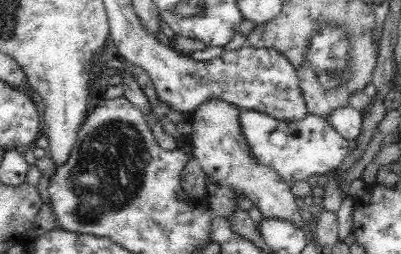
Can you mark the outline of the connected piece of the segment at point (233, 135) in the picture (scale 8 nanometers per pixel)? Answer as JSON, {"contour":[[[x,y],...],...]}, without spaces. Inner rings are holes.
{"contour":[[[209,99],[199,103],[193,113],[192,157],[199,163],[209,184],[225,184],[237,194],[255,203],[263,218],[277,217],[291,221],[298,228],[306,226],[295,203],[291,189],[275,170],[255,162],[246,138],[239,126],[239,108],[223,99]]]}

